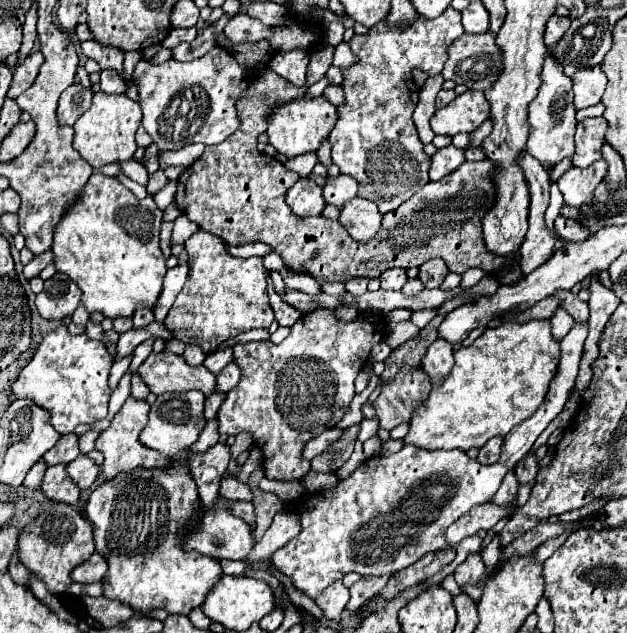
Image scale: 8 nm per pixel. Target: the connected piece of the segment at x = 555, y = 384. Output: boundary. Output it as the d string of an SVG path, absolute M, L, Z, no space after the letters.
M574 324L574 328L564 336L560 342L560 364L554 380L550 382L550 390L546 394L546 400L542 402L542 408L530 418L526 418L522 424L518 424L506 438L502 456L496 464L484 466L476 460L468 460L468 456L462 450L436 450L426 452L418 448L404 446L400 452L390 456L374 456L360 464L346 480L340 480L332 490L322 490L322 494L302 494L296 504L292 506L296 514L300 516L300 534L286 542L280 550L276 550L270 556L270 562L276 570L280 570L284 576L292 580L298 592L306 594L308 598L316 600L322 596L322 592L336 580L342 580L348 572L358 572L360 576L382 576L382 574L396 574L416 560L420 560L426 552L440 552L452 548L446 542L446 528L454 524L462 514L466 514L474 504L482 504L490 500L496 490L502 484L502 478L514 468L514 464L534 446L536 438L544 432L544 428L562 412L576 376L578 366L582 358L582 342L586 340L588 324Z

